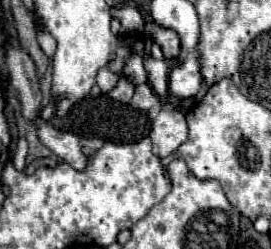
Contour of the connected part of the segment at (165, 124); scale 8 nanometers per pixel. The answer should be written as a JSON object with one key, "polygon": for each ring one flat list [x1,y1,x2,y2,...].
{"polygon":[[160,110,150,128,152,152,158,158,166,158,178,150,188,138,188,124,180,110]]}

